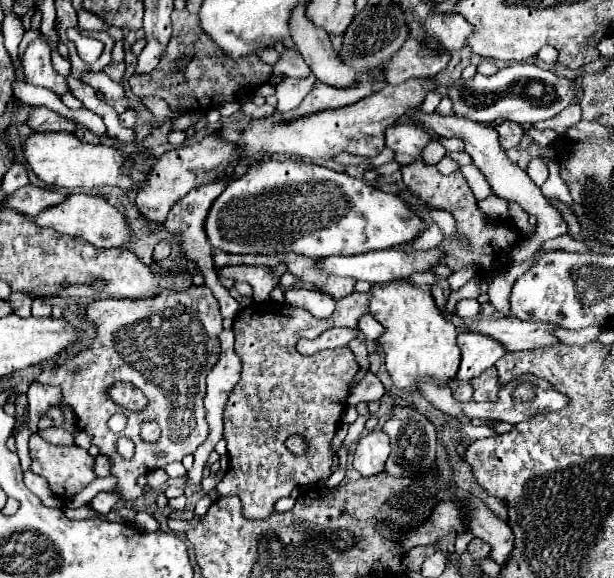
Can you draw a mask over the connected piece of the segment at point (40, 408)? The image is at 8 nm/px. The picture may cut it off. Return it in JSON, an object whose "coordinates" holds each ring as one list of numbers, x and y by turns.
{"coordinates":[[33,380,29,384,29,390,27,390,27,396,29,396,29,418,31,418,31,432,37,433,39,418,43,414,47,414,51,408,65,408,65,402,63,402,63,394,59,394,61,388,53,388,53,386,47,386,47,384,39,384,37,380]]}

